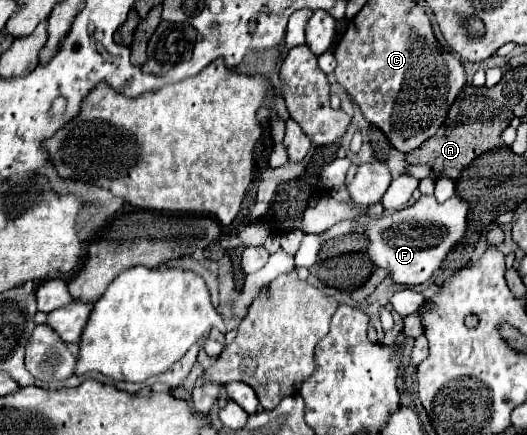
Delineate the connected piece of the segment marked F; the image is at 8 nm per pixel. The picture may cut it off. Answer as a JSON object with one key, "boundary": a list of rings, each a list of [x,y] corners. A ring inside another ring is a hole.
{"boundary":[[[458,195],[440,203],[436,197],[420,197],[414,205],[394,211],[382,219],[368,221],[364,233],[370,239],[368,255],[376,267],[388,269],[390,277],[400,285],[426,283],[436,269],[442,267],[446,255],[462,243],[468,233],[470,205]]]}

